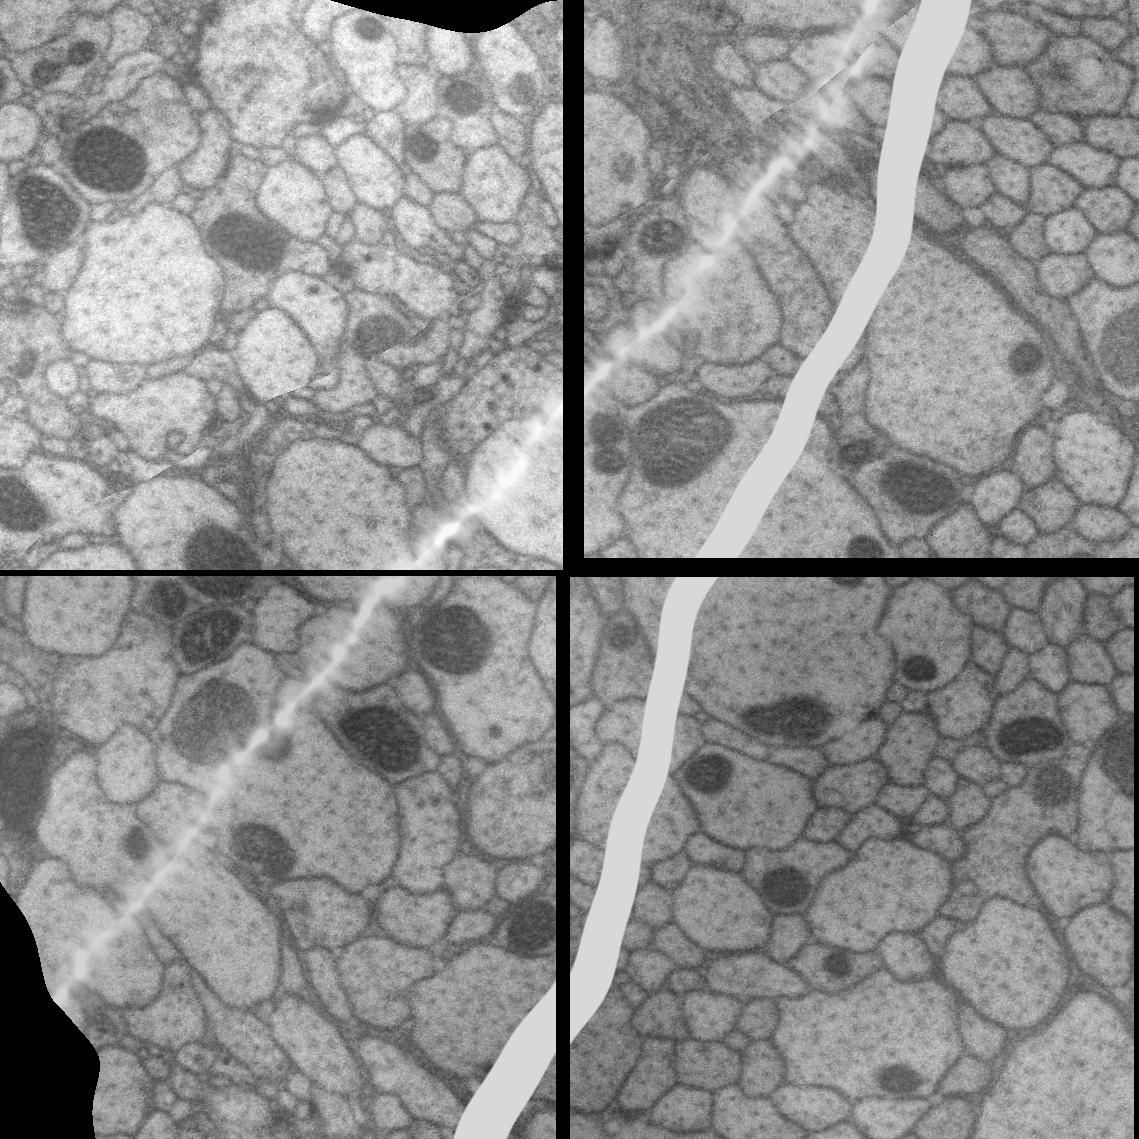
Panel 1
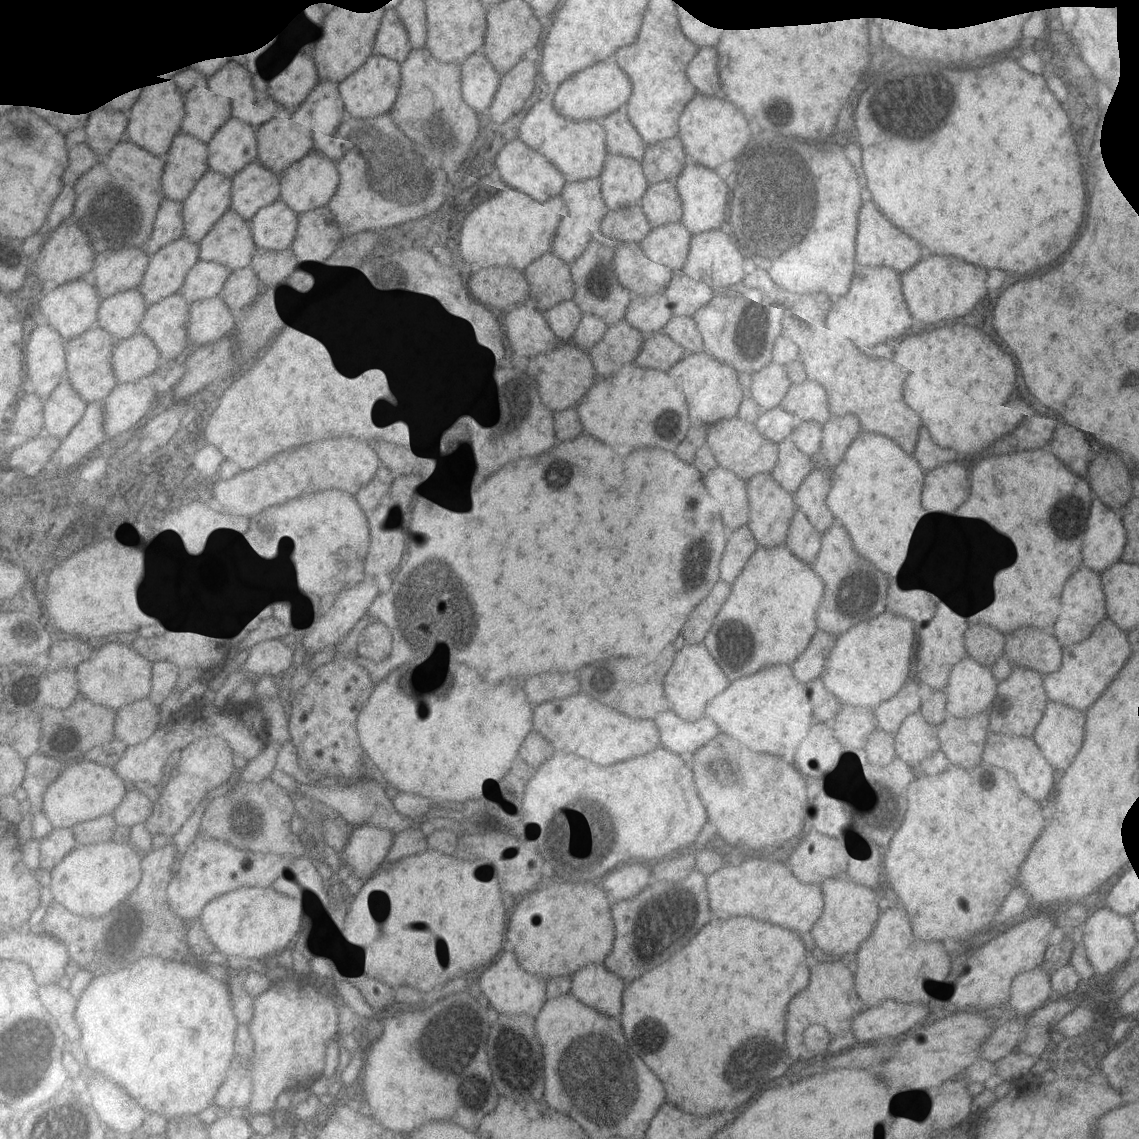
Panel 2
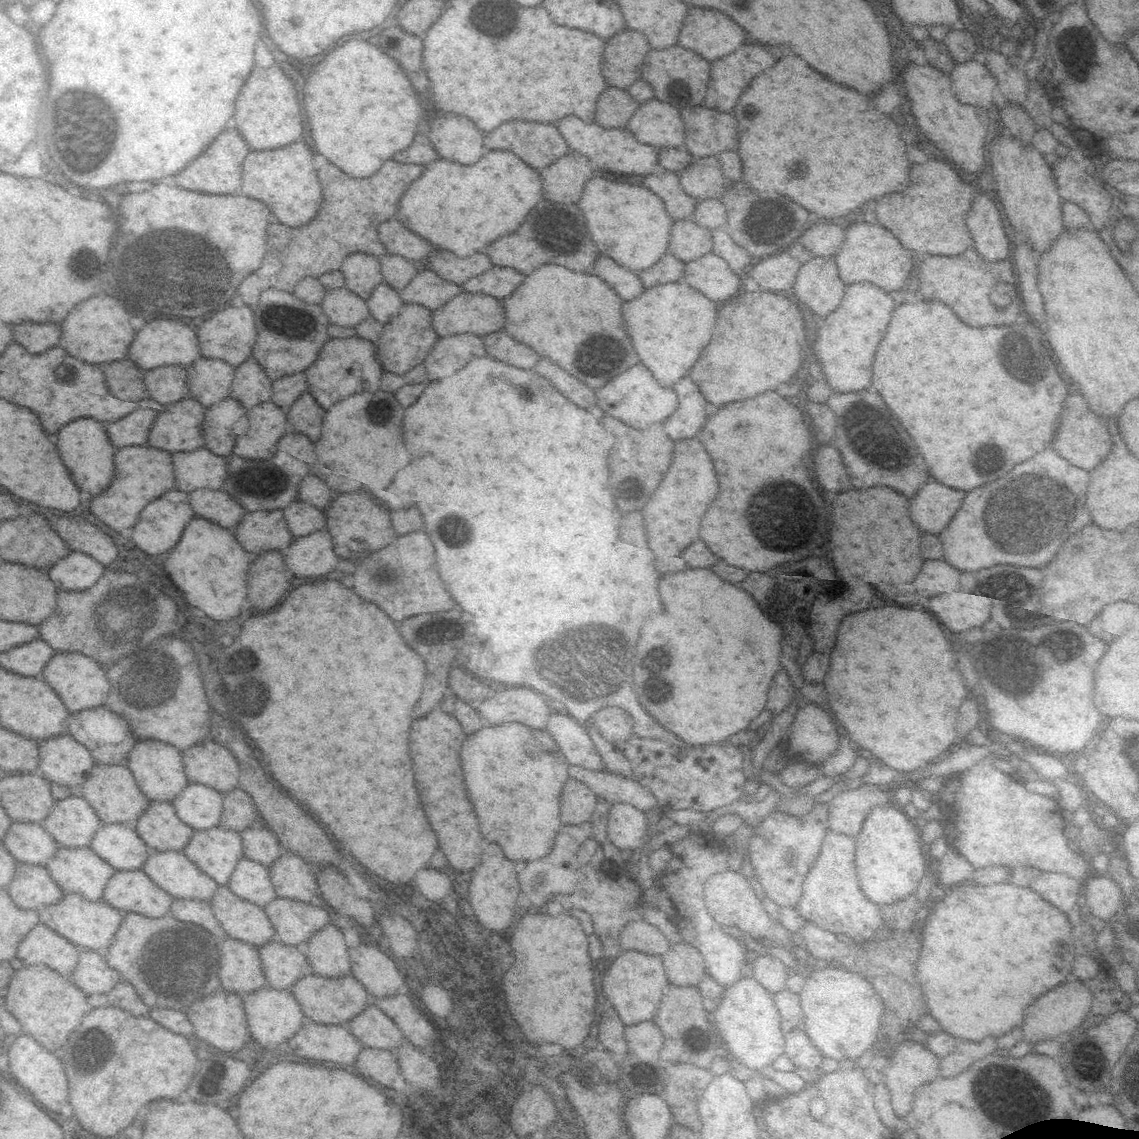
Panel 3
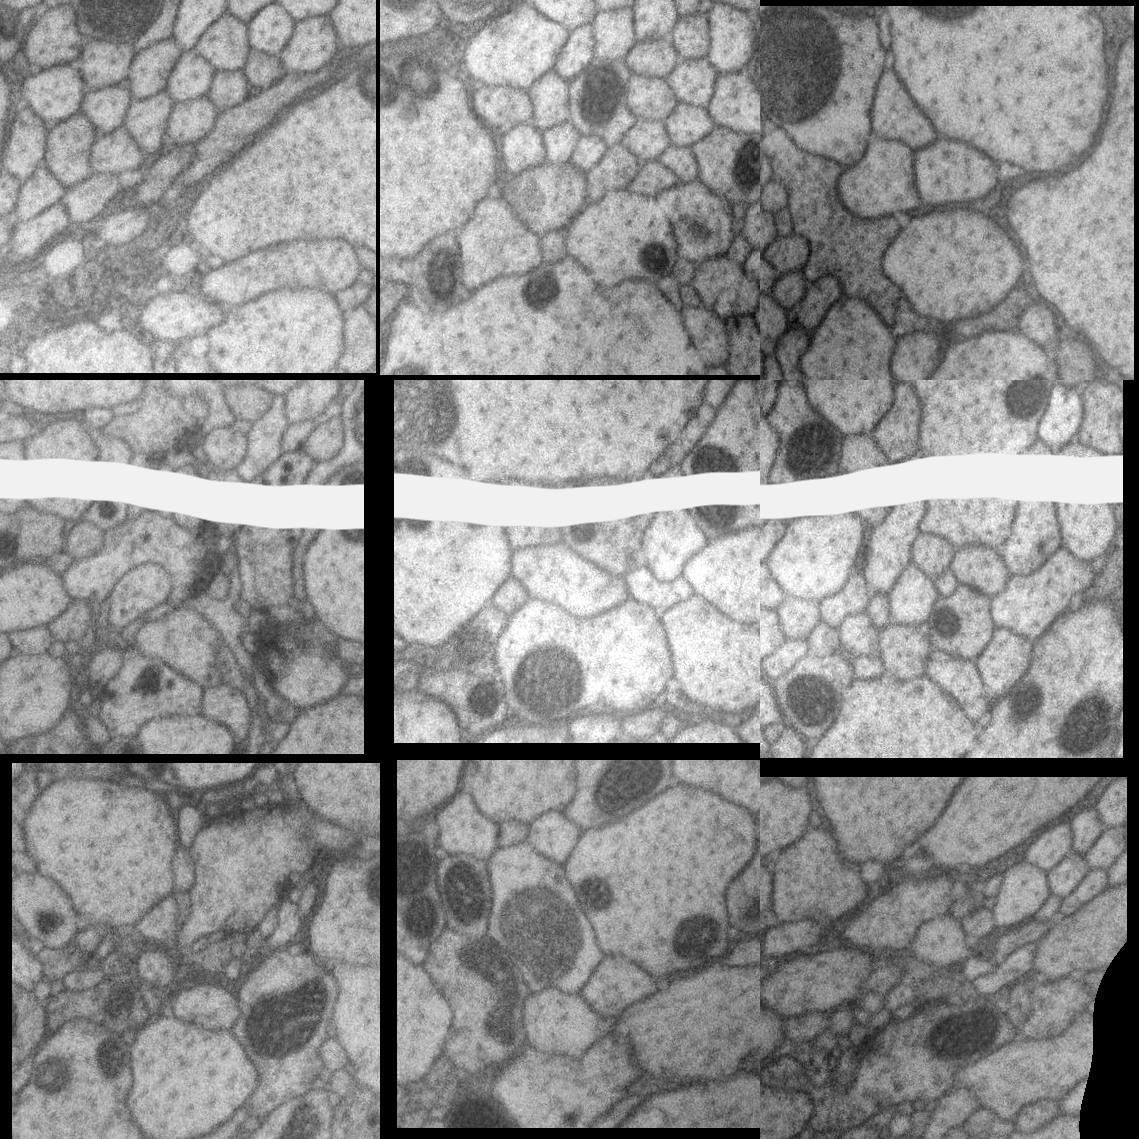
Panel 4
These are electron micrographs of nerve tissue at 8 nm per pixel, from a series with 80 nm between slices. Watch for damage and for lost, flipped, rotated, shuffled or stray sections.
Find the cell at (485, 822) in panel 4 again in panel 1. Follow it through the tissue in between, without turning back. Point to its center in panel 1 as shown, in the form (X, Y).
(274, 628)

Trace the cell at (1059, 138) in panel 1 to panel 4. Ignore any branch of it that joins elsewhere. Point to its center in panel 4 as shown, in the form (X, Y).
(165, 28)

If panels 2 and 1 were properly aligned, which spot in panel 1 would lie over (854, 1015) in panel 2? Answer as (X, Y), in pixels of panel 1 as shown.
(327, 942)

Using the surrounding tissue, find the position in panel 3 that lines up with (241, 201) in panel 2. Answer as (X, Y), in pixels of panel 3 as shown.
(171, 834)

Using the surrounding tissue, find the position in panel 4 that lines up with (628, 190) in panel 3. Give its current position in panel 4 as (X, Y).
(848, 562)

